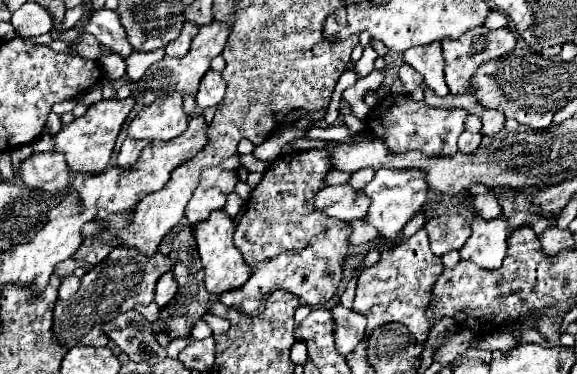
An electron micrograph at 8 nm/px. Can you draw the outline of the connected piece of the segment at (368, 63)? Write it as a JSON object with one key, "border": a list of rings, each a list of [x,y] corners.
{"border":[[[366,45],[366,47],[364,47],[364,53],[362,53],[362,57],[360,57],[360,61],[354,65],[356,73],[358,73],[360,77],[366,77],[366,75],[374,69],[374,59],[376,59],[376,57],[378,57],[376,51],[374,51],[370,45]]]}

